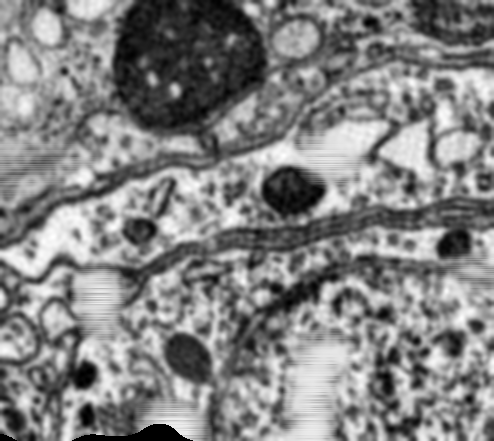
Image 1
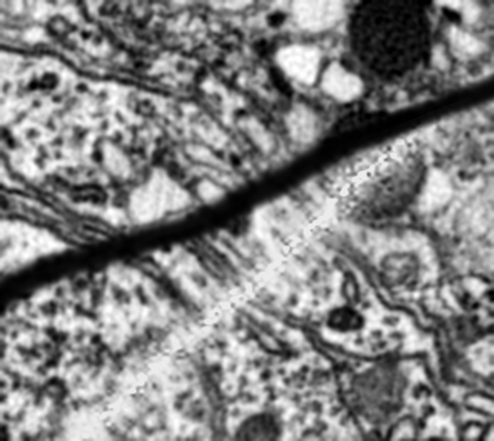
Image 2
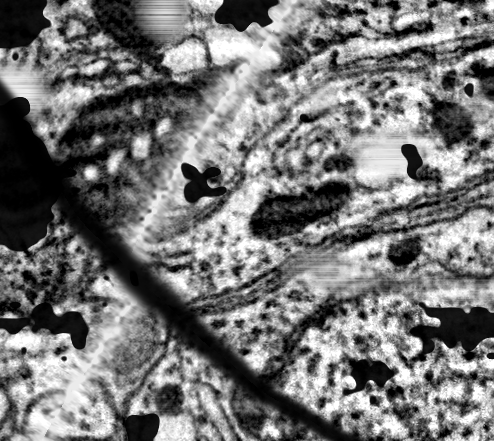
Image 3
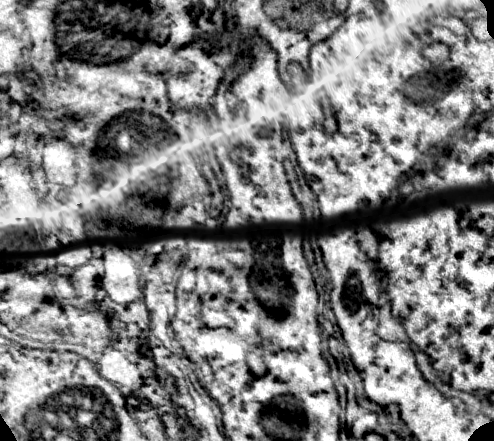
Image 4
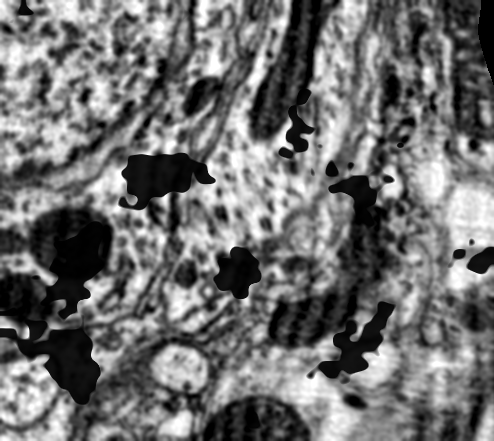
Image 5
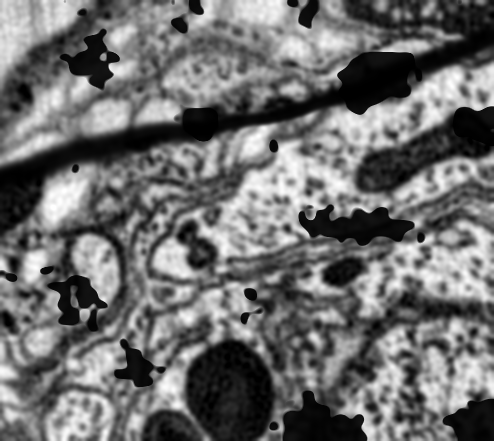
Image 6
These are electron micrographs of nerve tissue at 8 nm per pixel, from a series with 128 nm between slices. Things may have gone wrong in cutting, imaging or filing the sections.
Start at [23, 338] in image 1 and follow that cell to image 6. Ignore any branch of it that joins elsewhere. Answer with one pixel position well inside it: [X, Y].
[79, 427]

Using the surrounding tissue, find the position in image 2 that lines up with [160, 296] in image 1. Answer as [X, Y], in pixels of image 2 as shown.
[313, 377]

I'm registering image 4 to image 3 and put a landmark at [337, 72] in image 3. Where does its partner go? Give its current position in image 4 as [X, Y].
[169, 343]

